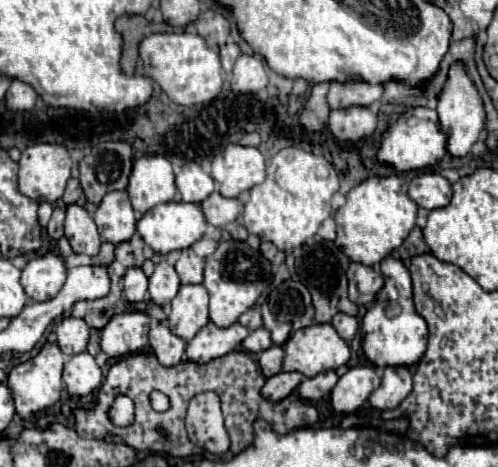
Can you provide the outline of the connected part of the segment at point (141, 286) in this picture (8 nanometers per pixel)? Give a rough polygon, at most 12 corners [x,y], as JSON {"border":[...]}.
{"border":[[140,267],[124,275],[124,295],[130,303],[144,301],[148,277]]}

